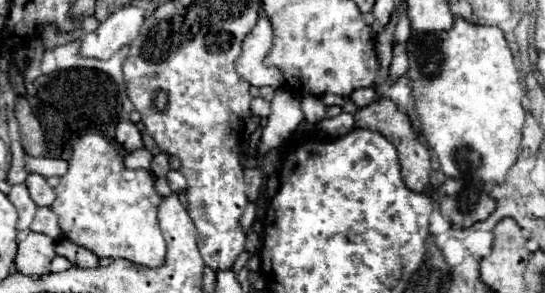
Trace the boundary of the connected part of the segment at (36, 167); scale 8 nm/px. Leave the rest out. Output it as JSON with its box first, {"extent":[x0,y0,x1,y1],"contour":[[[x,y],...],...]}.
{"extent":[26,158,68,176],"contour":[[[26,158],[26,170],[28,172],[38,172],[42,176],[64,176],[68,172],[68,162],[66,160],[52,160],[52,158]]]}

